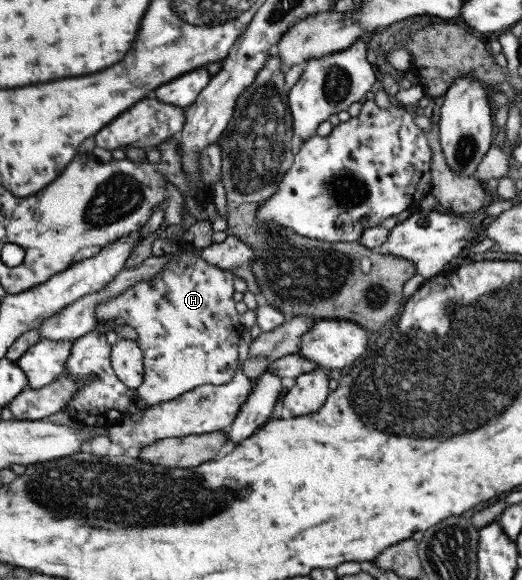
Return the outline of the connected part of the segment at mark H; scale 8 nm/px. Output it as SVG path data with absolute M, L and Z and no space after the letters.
M180 249L179 252L174 252L173 255L175 255L175 257L179 255L179 263L169 262L169 264L165 266L165 269L155 277L147 279L146 281L140 281L133 285L133 287L126 289L121 295L116 295L115 297L110 297L110 299L102 301L96 309L96 318L99 323L113 323L113 320L115 320L116 317L123 317L126 324L137 331L138 338L136 342L139 344L144 355L144 380L136 389L136 397L141 399L141 403L145 403L146 408L153 407L153 405L159 405L161 402L177 399L179 395L198 385L211 384L220 386L229 383L233 379L233 376L236 374L240 365L238 354L239 336L244 330L244 327L239 322L239 313L236 310L235 299L233 299L233 293L235 293L235 276L229 271L219 269L219 267L205 262L205 260L199 256L199 253L195 253L195 251L186 251L185 253L182 253L182 250Z

